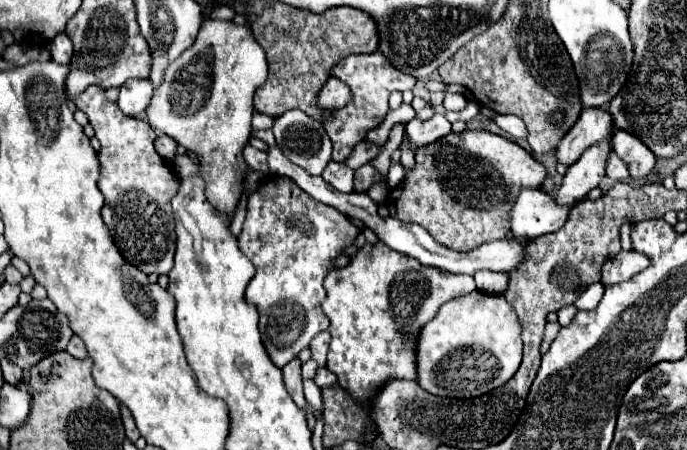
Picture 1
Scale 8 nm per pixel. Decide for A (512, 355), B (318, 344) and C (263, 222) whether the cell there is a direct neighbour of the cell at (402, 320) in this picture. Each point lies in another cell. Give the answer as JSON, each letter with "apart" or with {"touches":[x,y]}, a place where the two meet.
{"A":{"touches":[427,322]},"B":{"touches":[328,346]},"C":{"touches":[324,299]}}

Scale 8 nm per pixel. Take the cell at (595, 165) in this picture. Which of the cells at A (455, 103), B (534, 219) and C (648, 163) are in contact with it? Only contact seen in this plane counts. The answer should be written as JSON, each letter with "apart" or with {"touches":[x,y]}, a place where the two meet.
{"A":"apart","B":{"touches":[560,203]},"C":{"touches":[612,143]}}

